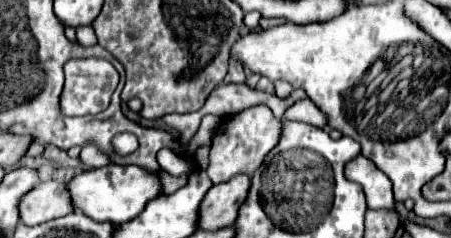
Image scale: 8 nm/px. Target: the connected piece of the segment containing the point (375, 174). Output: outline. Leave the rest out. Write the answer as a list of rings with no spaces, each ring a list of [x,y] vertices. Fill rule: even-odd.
[[[355,156],[345,164],[345,178],[363,186],[369,208],[393,208],[389,178],[365,156]]]

